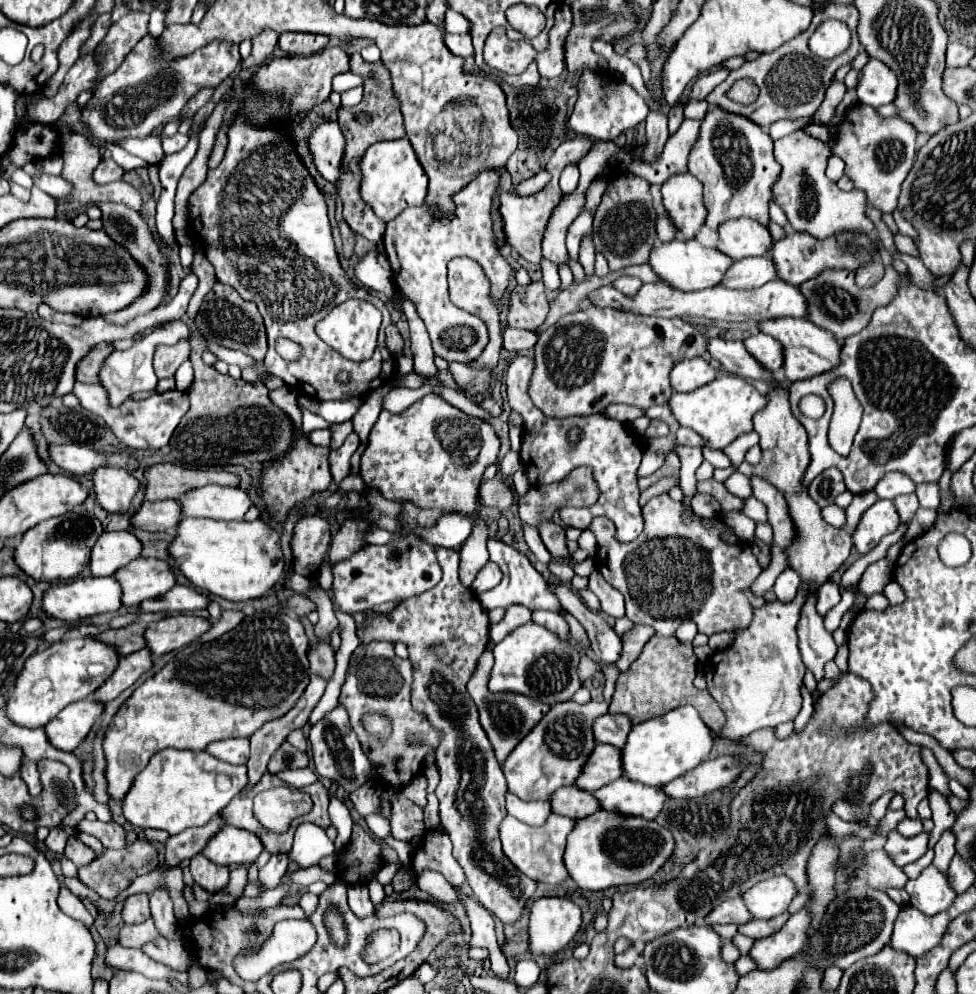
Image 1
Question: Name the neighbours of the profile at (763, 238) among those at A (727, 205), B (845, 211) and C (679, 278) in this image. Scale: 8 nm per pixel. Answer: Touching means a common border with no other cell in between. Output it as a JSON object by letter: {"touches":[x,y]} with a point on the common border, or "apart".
{"A":{"touches":[742,217]},"B":"apart","C":{"touches":[725,253]}}

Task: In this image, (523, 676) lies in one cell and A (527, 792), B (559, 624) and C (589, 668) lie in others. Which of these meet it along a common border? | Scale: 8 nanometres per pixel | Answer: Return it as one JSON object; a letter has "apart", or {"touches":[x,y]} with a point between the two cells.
{"A":{"touches":[561,701]},"B":{"touches":[550,630]},"C":{"touches":[578,669]}}

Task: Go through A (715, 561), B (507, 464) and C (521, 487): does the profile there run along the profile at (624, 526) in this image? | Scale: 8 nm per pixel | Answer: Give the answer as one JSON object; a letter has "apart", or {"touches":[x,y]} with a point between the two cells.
{"A":{"touches":[616,529]},"B":{"touches":[520,459]},"C":{"touches":[526,476]}}

